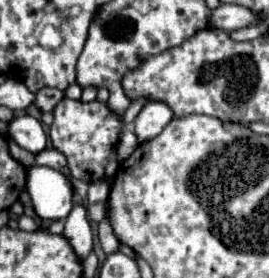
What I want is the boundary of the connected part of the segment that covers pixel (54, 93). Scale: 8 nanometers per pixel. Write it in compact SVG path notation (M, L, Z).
M40 89L34 97L34 105L40 111L52 111L54 105L64 97L64 93L60 89Z

